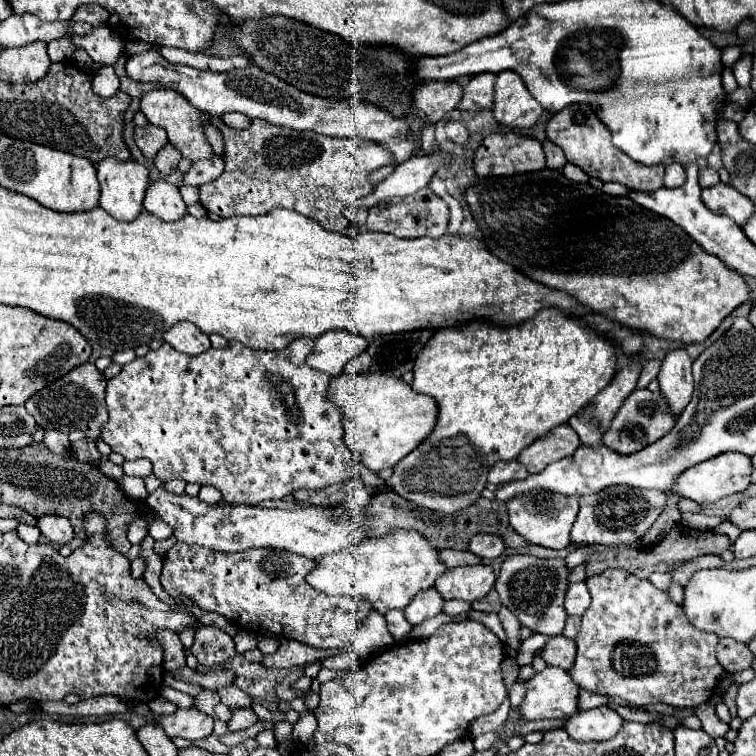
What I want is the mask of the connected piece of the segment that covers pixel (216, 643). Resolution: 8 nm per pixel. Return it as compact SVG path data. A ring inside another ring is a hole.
M200 626L194 636L192 654L202 666L216 666L234 654L234 640L218 628Z

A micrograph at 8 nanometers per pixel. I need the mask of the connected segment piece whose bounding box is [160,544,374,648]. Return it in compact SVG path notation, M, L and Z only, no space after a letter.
M176 544L164 554L162 588L172 598L188 598L194 606L216 612L244 628L268 630L276 638L290 638L314 648L350 646L356 630L374 610L368 600L348 596L328 596L306 584L306 576L316 568L316 560L282 552L280 548L248 548L234 554L214 552L198 544Z

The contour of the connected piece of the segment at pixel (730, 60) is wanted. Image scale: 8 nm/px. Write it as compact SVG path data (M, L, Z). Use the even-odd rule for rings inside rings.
M728 46L728 48L724 48L722 50L722 64L726 66L726 68L730 68L730 66L734 66L734 62L740 58L740 48L738 46Z

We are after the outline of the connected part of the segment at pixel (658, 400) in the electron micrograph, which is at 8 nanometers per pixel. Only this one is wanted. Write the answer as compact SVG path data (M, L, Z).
M648 388L634 390L616 412L608 432L604 432L602 444L606 444L606 448L614 448L614 452L618 454L634 454L644 446L654 444L656 440L666 436L674 428L674 424L676 424L676 418L670 414L670 406L666 404L660 392L650 392Z

